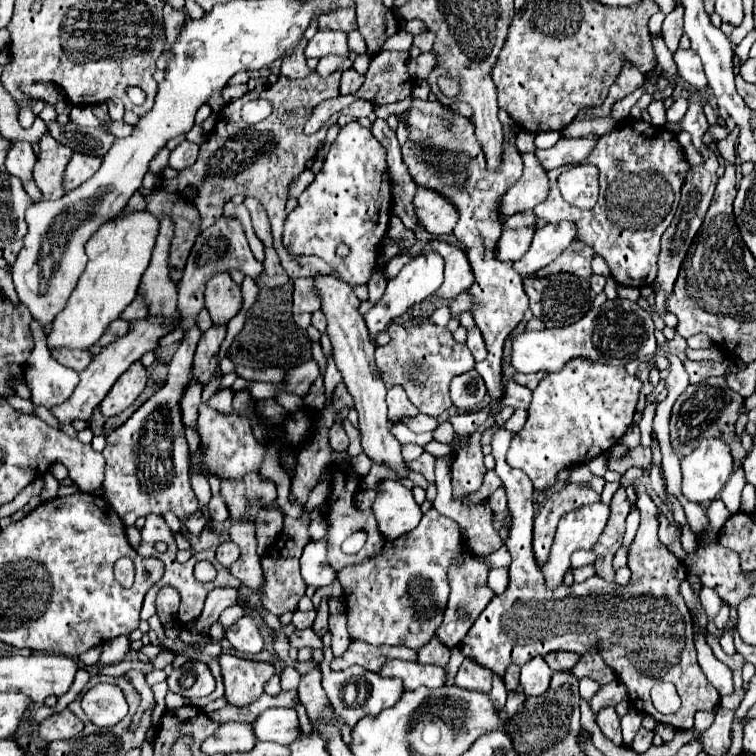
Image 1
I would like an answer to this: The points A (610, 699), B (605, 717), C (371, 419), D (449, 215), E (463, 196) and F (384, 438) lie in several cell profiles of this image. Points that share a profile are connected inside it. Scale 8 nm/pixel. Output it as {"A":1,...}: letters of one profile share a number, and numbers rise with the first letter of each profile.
{"A":1,"B":2,"C":3,"D":4,"E":5,"F":3}

